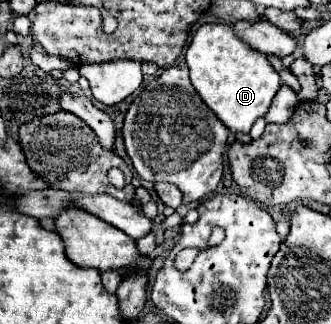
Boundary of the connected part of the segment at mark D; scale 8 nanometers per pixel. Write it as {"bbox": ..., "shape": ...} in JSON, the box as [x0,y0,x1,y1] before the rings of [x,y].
{"bbox":[186,24,280,134],"shape":[[[202,24],[186,50],[186,64],[190,68],[192,86],[230,132],[248,134],[252,124],[268,112],[280,88],[278,72],[270,66],[266,56],[240,42],[226,24]]]}

